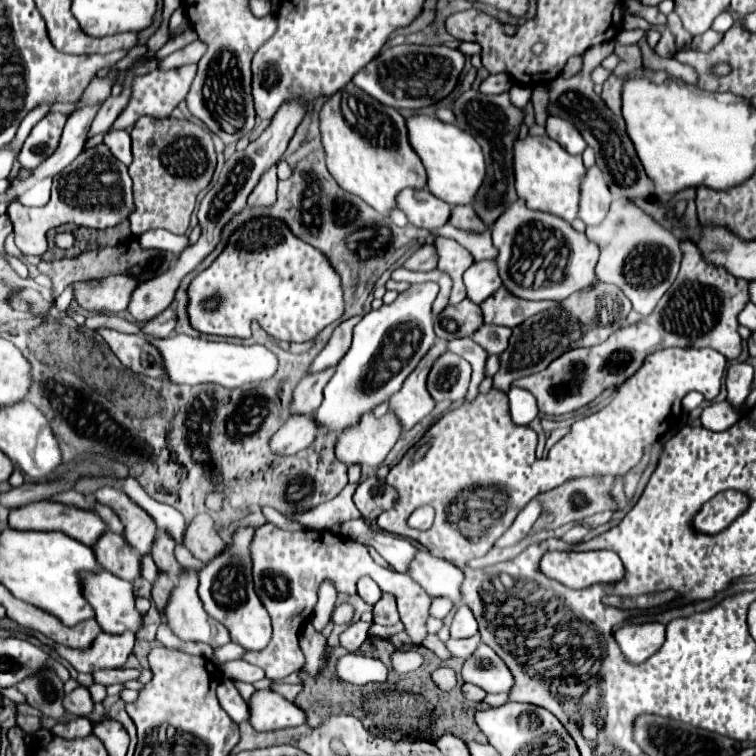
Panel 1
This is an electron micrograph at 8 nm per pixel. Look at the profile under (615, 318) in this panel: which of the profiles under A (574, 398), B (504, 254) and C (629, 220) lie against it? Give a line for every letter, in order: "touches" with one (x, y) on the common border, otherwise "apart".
A: touches (564, 353)
B: touches (576, 291)
C: touches (619, 289)

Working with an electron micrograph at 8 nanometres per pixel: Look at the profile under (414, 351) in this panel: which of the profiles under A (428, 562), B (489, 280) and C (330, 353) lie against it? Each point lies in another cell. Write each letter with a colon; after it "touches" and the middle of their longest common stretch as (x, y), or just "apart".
A: apart
B: apart
C: touches (351, 340)

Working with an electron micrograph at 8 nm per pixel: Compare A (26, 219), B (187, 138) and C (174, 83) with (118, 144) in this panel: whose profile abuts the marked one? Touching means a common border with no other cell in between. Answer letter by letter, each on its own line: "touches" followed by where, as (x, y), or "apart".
A: touches (114, 155)
B: touches (130, 150)
C: touches (117, 129)

